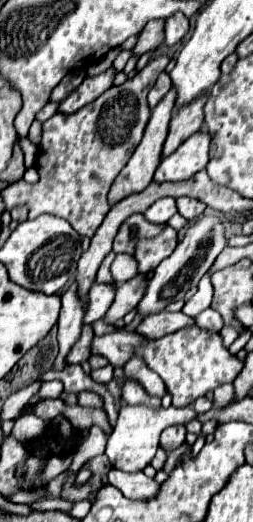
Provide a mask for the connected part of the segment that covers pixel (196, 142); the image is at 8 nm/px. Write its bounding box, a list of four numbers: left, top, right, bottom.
[155,129,213,181]

